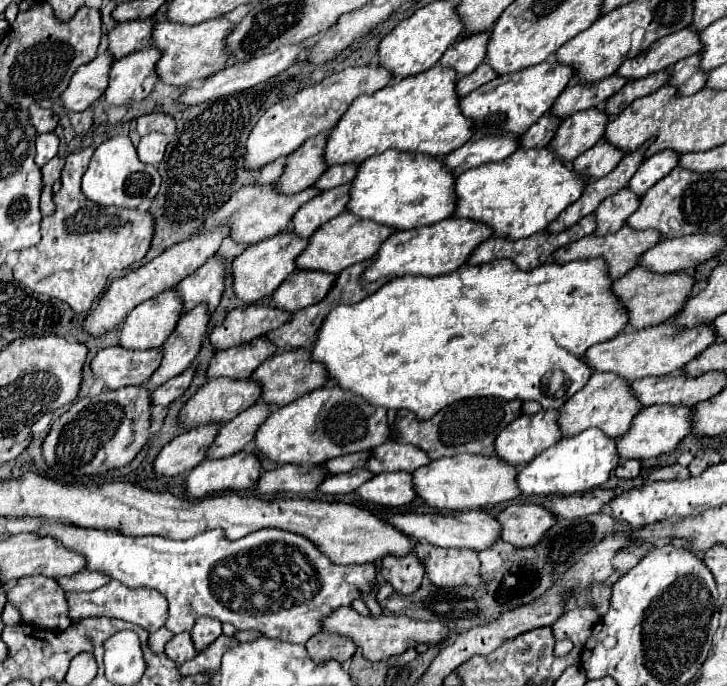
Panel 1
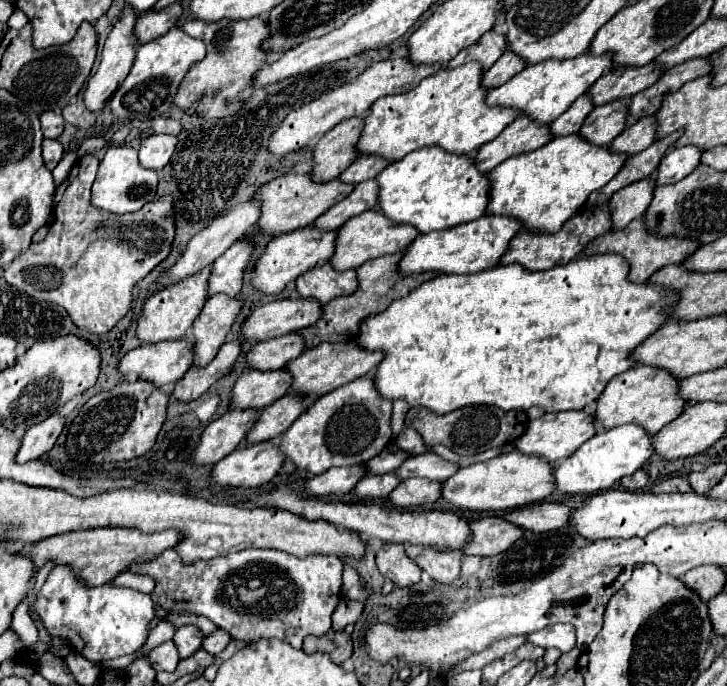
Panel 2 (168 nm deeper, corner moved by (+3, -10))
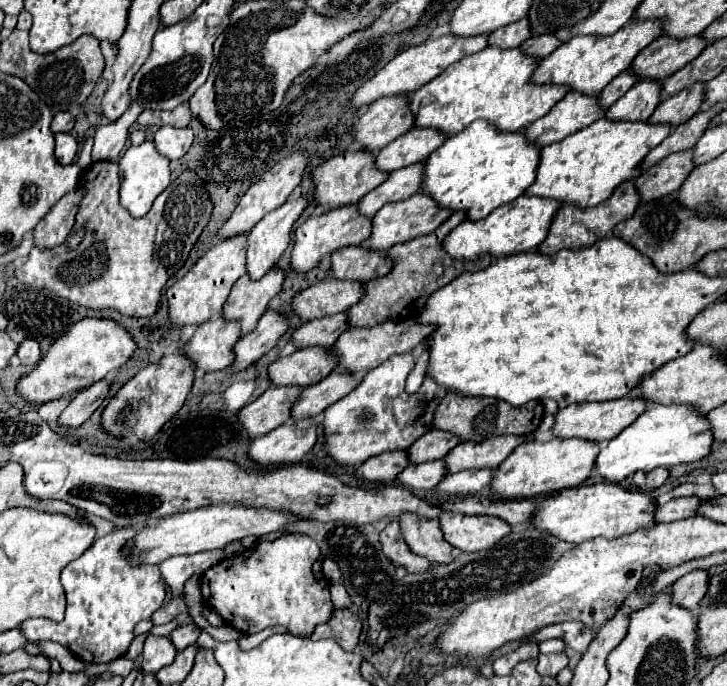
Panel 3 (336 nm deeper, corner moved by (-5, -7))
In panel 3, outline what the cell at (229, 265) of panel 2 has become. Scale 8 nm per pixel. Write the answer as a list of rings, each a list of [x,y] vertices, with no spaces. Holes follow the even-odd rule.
[[[302,197],[296,201],[286,201],[282,207],[268,213],[254,225],[254,229],[248,233],[246,247],[246,275],[250,279],[256,281],[266,275],[268,269],[272,269],[278,257],[286,251],[292,225],[306,205],[308,201]]]

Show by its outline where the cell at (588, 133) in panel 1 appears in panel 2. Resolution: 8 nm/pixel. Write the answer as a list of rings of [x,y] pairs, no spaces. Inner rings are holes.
[[[614,100],[602,106],[596,106],[586,118],[580,136],[592,144],[608,146],[626,126],[628,104],[626,100]]]

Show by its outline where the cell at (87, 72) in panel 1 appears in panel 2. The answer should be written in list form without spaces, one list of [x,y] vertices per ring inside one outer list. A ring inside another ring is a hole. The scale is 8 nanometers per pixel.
[[[124,8],[118,22],[114,24],[114,28],[110,30],[108,38],[106,38],[106,44],[104,44],[104,50],[102,50],[102,60],[100,60],[100,66],[96,70],[96,74],[88,80],[86,84],[86,90],[84,90],[84,104],[88,110],[96,112],[96,110],[102,110],[106,100],[116,92],[116,88],[120,86],[120,82],[128,76],[128,70],[132,68],[132,62],[136,58],[136,38],[132,38],[132,30],[134,30],[134,24],[136,24],[136,10],[132,8]]]

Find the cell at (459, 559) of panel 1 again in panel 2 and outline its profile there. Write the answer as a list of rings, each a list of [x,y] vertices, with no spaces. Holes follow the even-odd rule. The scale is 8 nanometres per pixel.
[[[404,546],[410,560],[414,560],[424,572],[428,572],[436,582],[450,584],[460,574],[460,550],[448,550],[448,554],[440,554],[440,550],[428,550],[426,546]]]

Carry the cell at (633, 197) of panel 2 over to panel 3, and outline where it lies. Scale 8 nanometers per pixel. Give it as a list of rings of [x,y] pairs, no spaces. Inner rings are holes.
[[[680,151],[672,153],[648,171],[644,171],[636,179],[636,191],[642,199],[642,203],[648,203],[650,199],[660,199],[664,195],[670,195],[678,191],[680,183],[688,177],[688,173],[694,169],[692,165],[692,151]]]

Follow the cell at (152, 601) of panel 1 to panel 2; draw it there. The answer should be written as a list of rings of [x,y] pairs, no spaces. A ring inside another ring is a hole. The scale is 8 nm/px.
[[[58,564],[40,588],[34,612],[52,638],[62,636],[76,654],[98,664],[124,654],[134,654],[146,642],[148,624],[154,618],[154,602],[150,594],[124,586],[88,586],[70,566]]]

